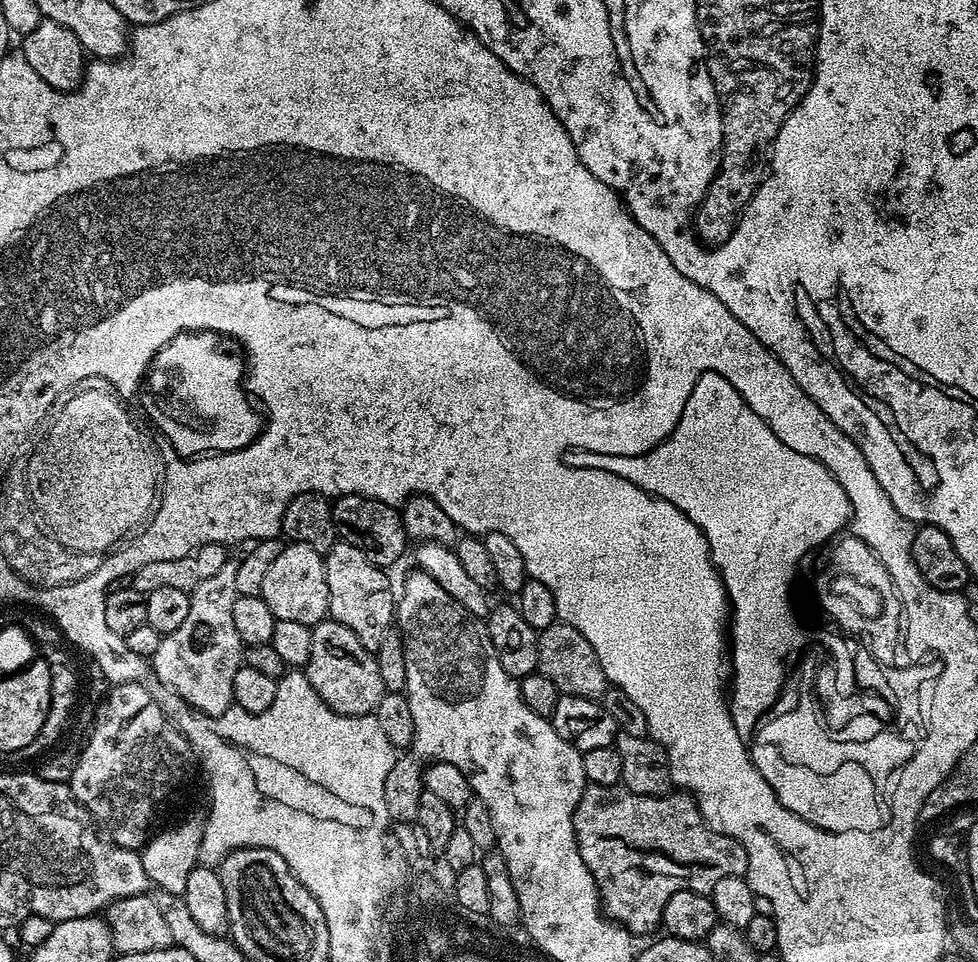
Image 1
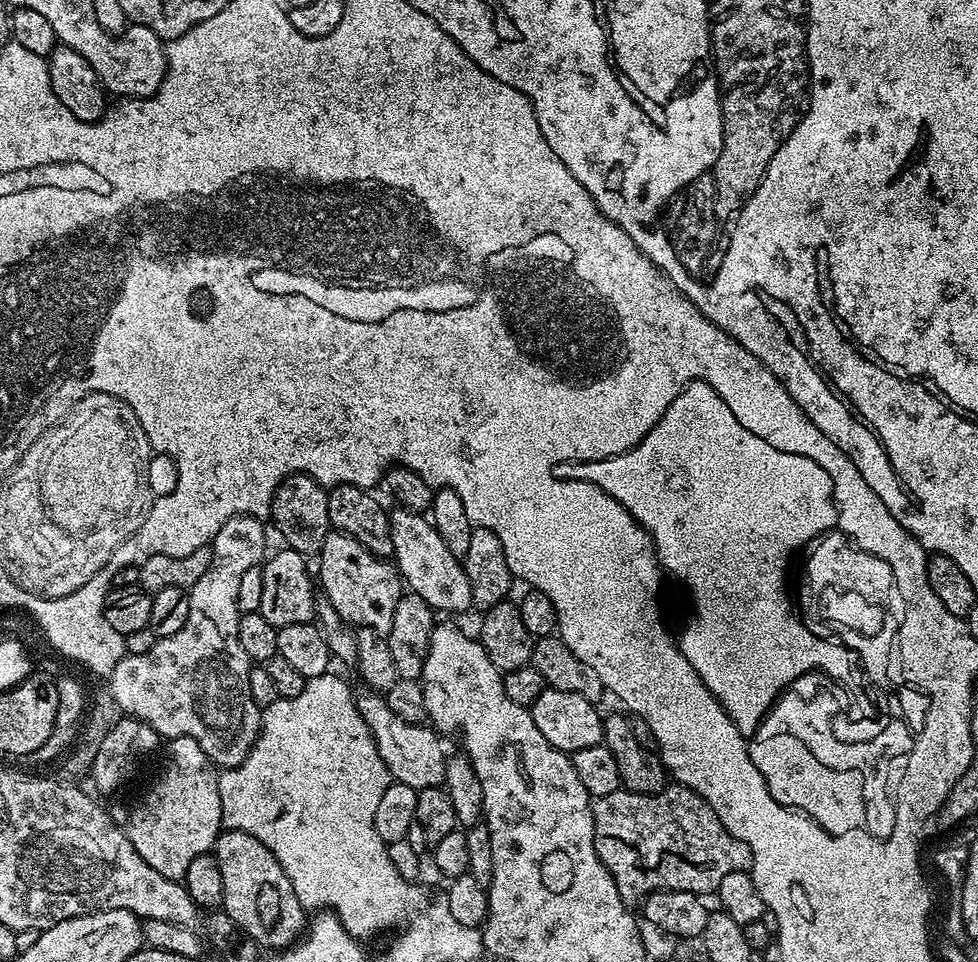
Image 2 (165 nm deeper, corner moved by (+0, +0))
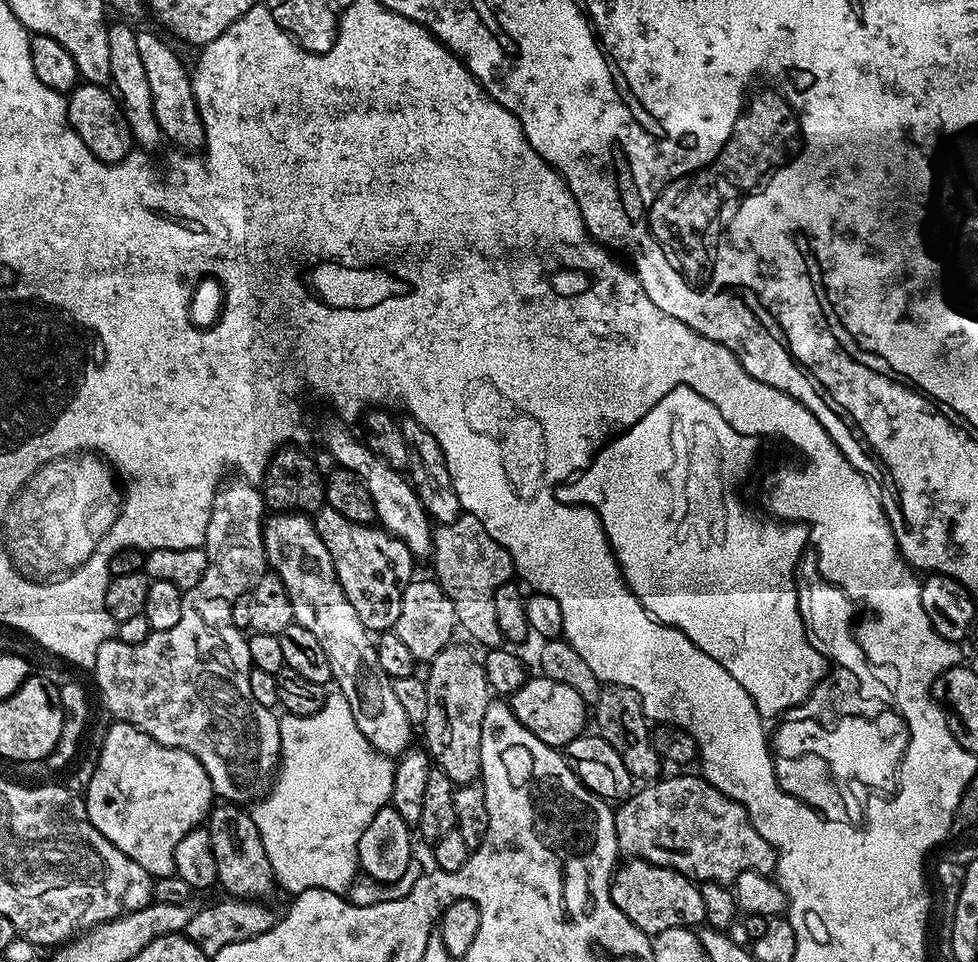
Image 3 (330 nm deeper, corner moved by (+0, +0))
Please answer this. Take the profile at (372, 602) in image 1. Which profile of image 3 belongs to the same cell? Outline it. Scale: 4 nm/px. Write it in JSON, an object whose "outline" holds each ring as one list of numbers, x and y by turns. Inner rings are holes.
{"outline":[[327,506,315,512,314,523,318,538,330,550,330,562,334,562,336,577,346,598,350,598,350,606,362,618,362,626,372,634,395,629,402,594,414,578,414,558,407,546,381,527,350,522,350,518,342,518,338,510]]}

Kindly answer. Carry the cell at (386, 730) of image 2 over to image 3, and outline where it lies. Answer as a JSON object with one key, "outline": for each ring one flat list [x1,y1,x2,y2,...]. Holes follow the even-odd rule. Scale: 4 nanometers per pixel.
{"outline":[[277,512,269,515,264,521,264,555,267,567,279,578,282,586,286,586,286,594,290,594,293,621,306,626,306,630,310,630,310,634,318,638,330,662,335,687,344,695,346,702,350,702,350,714,354,714,358,730,362,730,366,742,370,742,374,751,389,758,399,758,406,749,413,747,414,725,410,718,406,718,402,705,398,703,398,697,394,695,391,678,386,674,386,670,382,670,382,666,378,666,373,637,368,629,362,626,362,618,358,618,354,606,350,606,350,598,346,598,336,577,334,562,330,562,330,550,326,550,322,538,318,538,315,523,307,515,298,512]]}

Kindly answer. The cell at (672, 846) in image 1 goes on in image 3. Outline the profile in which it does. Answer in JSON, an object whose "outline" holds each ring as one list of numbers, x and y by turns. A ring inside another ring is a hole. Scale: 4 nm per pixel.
{"outline":[[695,775,657,779,641,787,641,792,633,791,615,809,621,853,674,870,693,882,728,886,743,872,772,876,776,851,754,830,744,807,710,786,703,775]]}

